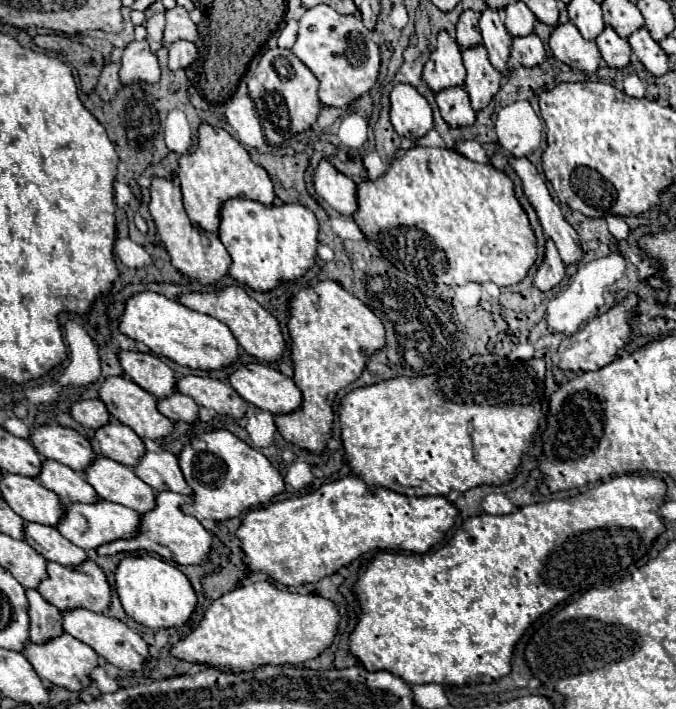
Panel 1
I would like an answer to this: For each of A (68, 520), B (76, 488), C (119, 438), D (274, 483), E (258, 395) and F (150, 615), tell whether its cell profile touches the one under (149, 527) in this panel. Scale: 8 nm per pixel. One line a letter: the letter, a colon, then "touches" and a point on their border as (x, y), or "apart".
A: touches (122, 538)
B: apart
C: apart
D: touches (188, 514)
E: apart
F: touches (155, 554)

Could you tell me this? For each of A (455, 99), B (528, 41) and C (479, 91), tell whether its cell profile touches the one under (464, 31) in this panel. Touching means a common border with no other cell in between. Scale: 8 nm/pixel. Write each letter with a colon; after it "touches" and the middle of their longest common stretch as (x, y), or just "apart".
A: apart
B: apart
C: touches (472, 46)

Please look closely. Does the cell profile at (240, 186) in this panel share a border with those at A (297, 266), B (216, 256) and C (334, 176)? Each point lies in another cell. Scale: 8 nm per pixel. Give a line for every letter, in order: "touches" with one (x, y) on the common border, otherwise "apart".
A: touches (242, 197)
B: touches (187, 213)
C: apart

